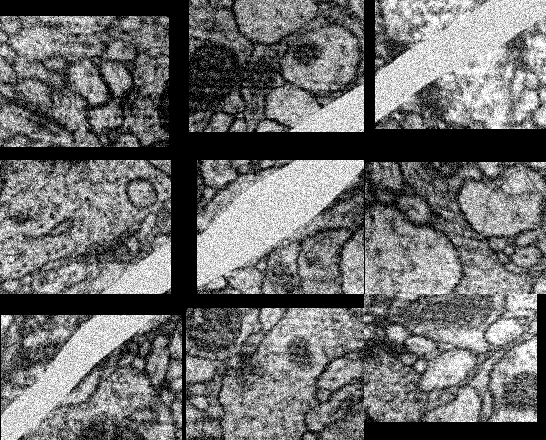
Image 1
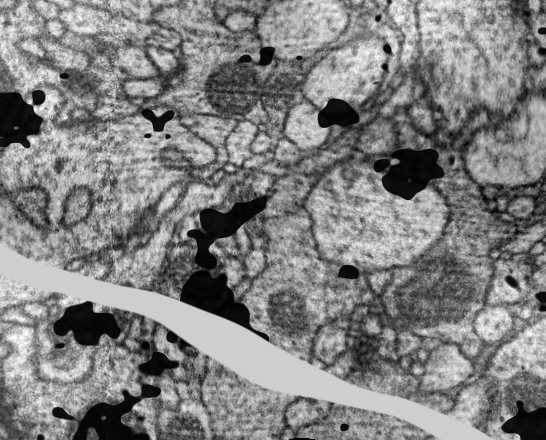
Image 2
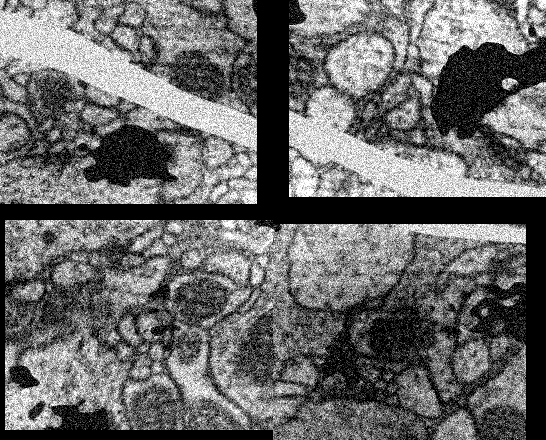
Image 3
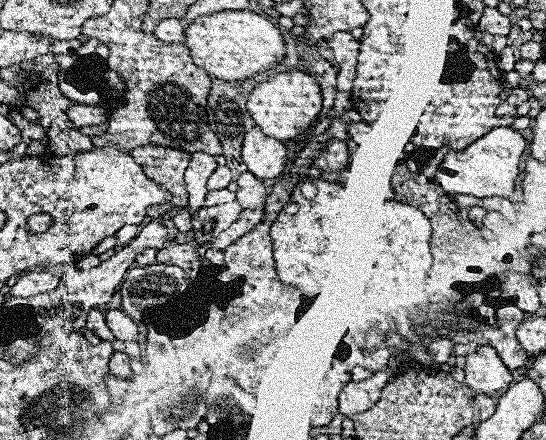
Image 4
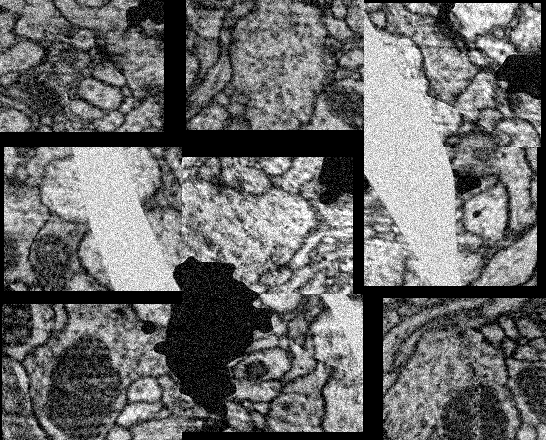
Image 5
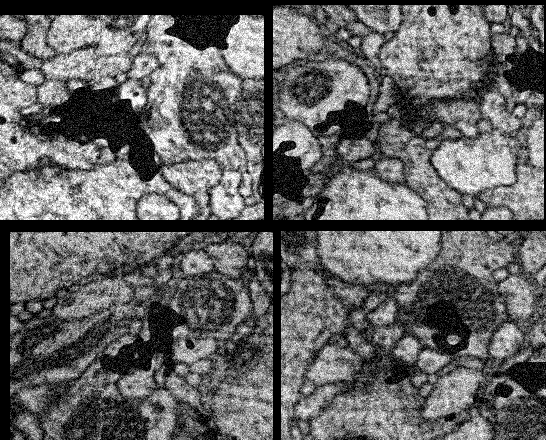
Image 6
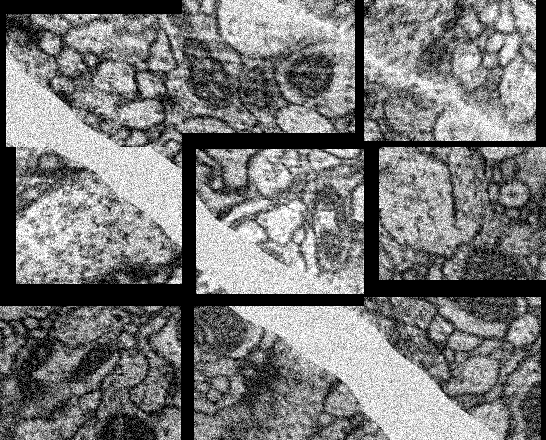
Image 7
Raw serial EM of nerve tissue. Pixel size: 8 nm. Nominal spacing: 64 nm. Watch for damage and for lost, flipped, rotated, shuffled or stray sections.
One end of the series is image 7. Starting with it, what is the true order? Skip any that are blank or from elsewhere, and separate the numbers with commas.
7, 6, 1, 2, 4, 3, 5

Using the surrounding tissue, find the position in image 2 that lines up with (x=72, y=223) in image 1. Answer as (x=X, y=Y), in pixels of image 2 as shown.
(x=86, y=203)

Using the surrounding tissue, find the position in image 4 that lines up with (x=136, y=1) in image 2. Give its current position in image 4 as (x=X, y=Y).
(x=62, y=19)

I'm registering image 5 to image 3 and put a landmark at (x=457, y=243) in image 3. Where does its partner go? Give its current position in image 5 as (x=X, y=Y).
(x=462, y=70)

